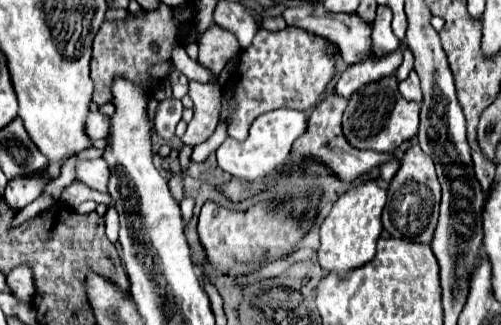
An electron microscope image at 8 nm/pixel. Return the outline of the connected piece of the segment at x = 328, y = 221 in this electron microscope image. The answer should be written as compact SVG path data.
M366 181L350 191L346 191L334 205L328 217L320 225L320 247L318 263L324 273L336 273L344 279L352 269L358 269L374 259L376 241L382 233L382 209L386 203L386 189L376 181Z

